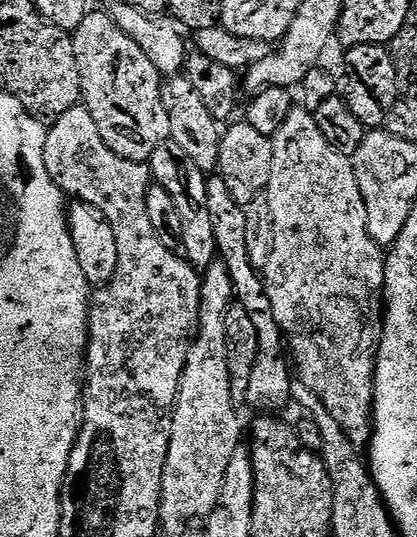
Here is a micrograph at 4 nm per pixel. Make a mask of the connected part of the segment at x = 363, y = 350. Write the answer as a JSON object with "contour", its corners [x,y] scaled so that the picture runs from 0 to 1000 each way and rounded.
{"contour":[[[712,197],[703,199],[683,220],[681,231],[652,255],[652,324],[633,356],[633,367],[647,380],[652,421],[657,423],[657,464],[643,480],[633,501],[638,546],[643,562],[652,562],[652,585],[662,585],[662,600],[671,607],[683,639],[691,642],[693,661],[700,665],[703,683],[710,687],[712,706],[731,723],[748,726],[767,749],[815,786],[815,801],[835,808],[849,832],[868,838],[885,829],[897,795],[897,685],[906,680],[906,639],[916,635],[916,598],[921,594],[921,538],[926,533],[926,488],[918,464],[882,436],[882,399],[873,391],[873,369],[863,369],[863,346],[854,339],[849,307],[842,292],[815,287],[787,272],[787,257],[767,250],[767,235],[758,235],[751,210],[739,210]]]}

